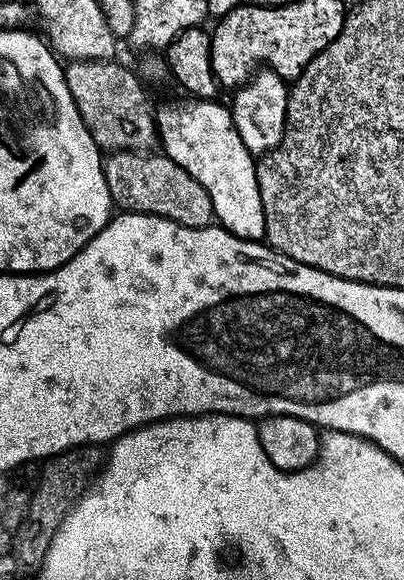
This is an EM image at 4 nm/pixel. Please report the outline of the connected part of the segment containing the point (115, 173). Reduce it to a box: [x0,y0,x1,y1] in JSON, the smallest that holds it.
[104,151,214,229]

